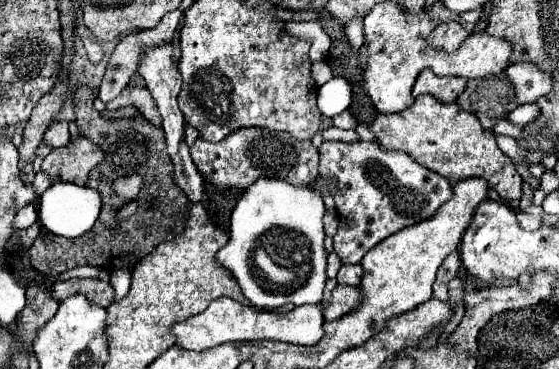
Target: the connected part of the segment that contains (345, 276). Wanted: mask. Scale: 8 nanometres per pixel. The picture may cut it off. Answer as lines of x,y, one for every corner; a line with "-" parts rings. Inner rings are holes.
356,264
356,266
342,266
338,276
336,276
338,284
348,284
348,286
358,286
360,278
362,278
362,266
360,264

